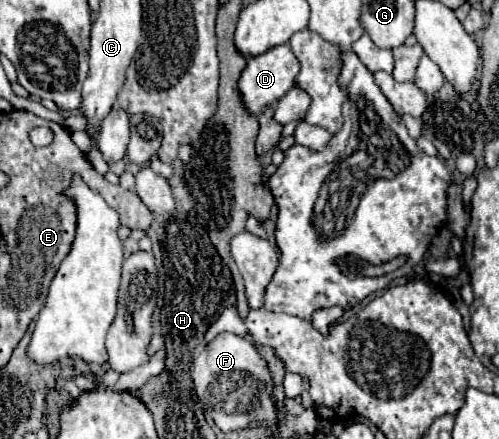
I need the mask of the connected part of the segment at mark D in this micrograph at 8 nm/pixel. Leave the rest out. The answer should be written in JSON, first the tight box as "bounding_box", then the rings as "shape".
{"bounding_box":[237,44,299,116],"shape":[[[287,44],[275,46],[269,52],[247,60],[247,66],[241,72],[239,82],[237,82],[237,88],[239,88],[241,100],[245,104],[245,110],[249,114],[257,116],[267,106],[275,106],[279,102],[279,98],[283,98],[289,92],[289,88],[293,88],[293,84],[295,84],[293,80],[295,80],[297,72],[299,72],[299,60],[295,58],[295,54],[291,54],[291,48]]]}

